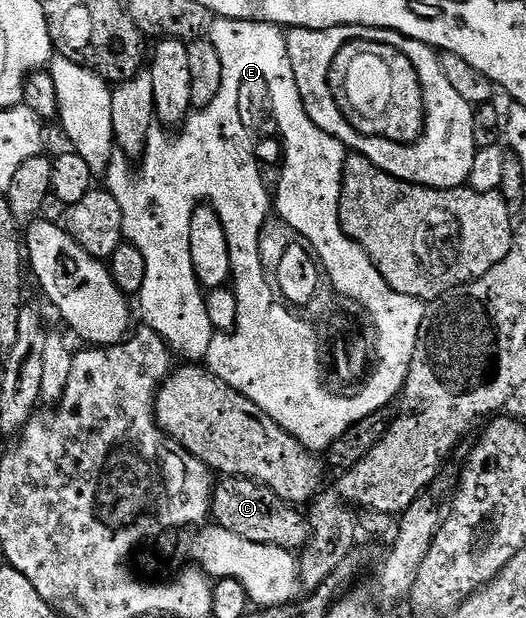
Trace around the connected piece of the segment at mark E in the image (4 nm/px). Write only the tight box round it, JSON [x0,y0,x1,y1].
[105,18,425,454]

